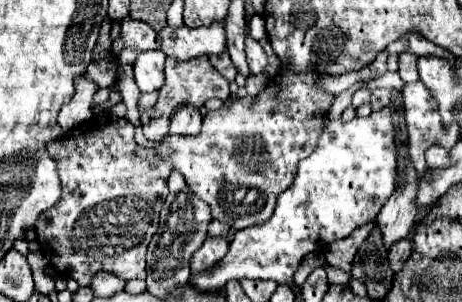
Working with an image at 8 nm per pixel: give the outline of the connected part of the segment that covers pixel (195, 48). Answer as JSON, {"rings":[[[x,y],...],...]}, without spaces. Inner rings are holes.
{"rings":[[[211,24],[211,26],[165,26],[159,32],[161,38],[161,52],[165,56],[177,58],[179,62],[187,62],[201,54],[221,54],[225,50],[225,30],[223,24]]]}

